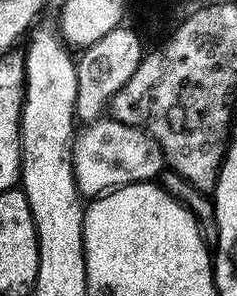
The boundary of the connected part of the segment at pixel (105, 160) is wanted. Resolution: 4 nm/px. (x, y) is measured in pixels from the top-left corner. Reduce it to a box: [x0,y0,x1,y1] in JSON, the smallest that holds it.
[73,118,163,198]

